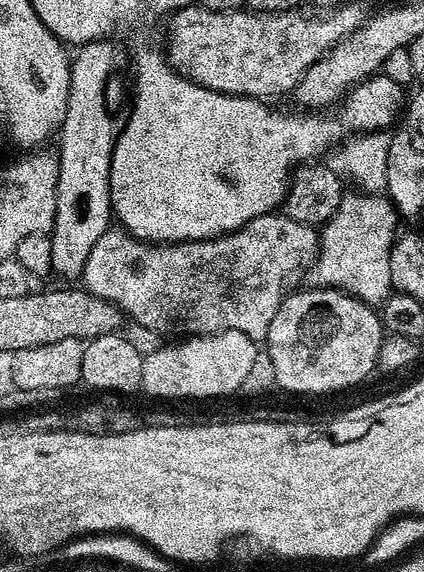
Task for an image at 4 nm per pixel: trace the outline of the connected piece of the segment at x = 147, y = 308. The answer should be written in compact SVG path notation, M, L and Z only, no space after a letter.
M283 214L259 216L250 222L246 222L243 226L237 228L235 232L225 232L224 235L214 236L211 240L145 242L137 240L131 232L123 227L116 226L104 232L98 238L98 242L94 242L94 248L90 250L90 254L86 258L86 266L82 273L82 284L91 296L96 296L100 300L108 300L111 304L115 304L129 321L136 321L142 326L149 327L150 330L161 334L168 334L168 331L176 332L179 328L184 328L185 333L183 335L185 337L197 338L199 336L209 336L215 332L241 331L242 334L248 335L255 342L264 342L268 338L270 322L274 322L274 314L278 314L281 304L284 303L285 295L289 291L288 283L295 278L296 271L303 264L311 265L315 261L319 247L320 238L317 229L313 225L303 224Z

